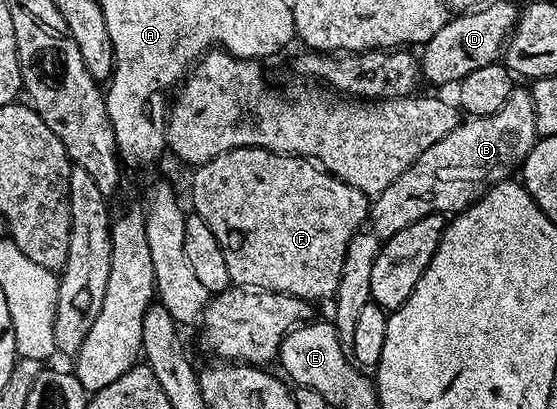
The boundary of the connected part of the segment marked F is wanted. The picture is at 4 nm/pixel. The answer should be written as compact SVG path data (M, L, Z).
M235 148L210 162L199 165L192 176L192 208L191 211L210 226L214 238L218 238L218 246L222 246L222 254L226 258L226 267L230 270L232 284L237 288L250 288L262 292L285 292L309 302L335 297L336 287L342 278L342 262L346 262L346 246L350 246L350 238L368 213L369 197L362 190L342 182L337 176L325 172L319 164L303 157L282 152L267 152L265 148Z

